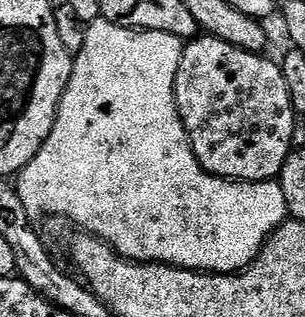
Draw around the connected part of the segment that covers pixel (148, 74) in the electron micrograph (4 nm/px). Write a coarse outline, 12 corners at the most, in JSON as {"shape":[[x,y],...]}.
{"shape":[[86,25],[17,173],[124,260],[230,276],[288,219],[213,176],[175,105],[184,41]]}

